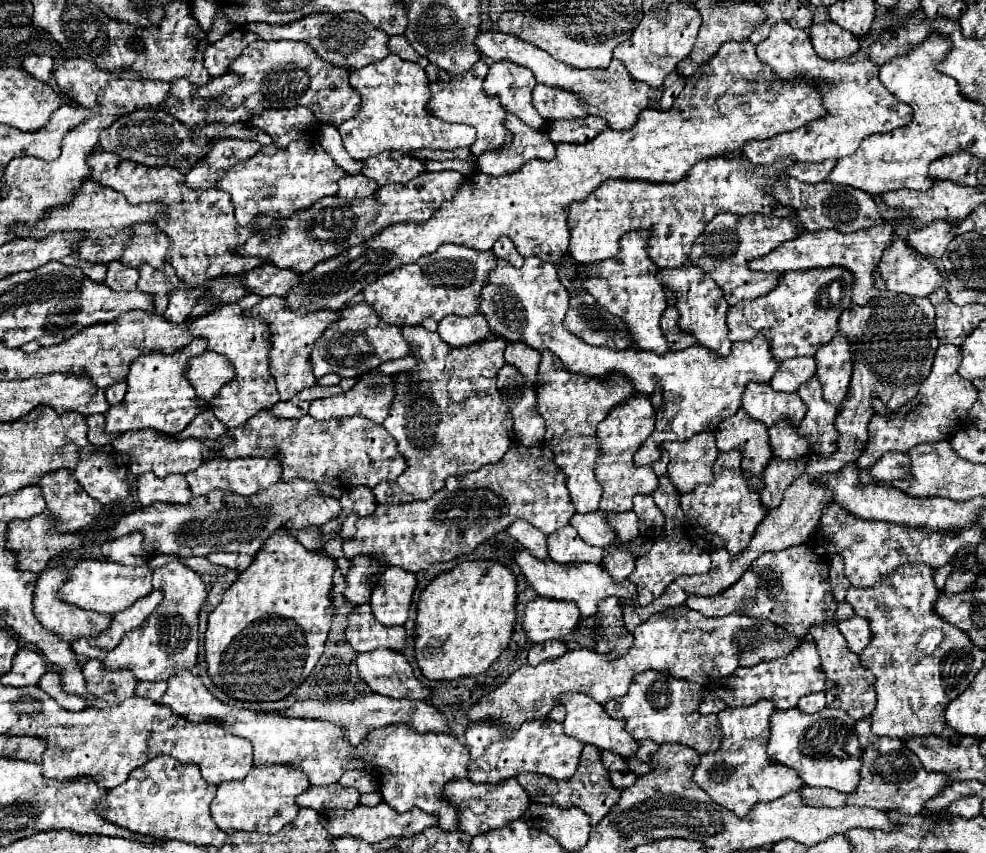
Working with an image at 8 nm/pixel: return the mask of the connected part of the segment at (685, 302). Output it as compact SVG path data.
M680 267L680 269L660 269L658 277L662 287L674 291L676 295L676 309L680 313L680 327L684 331L690 331L696 341L718 355L728 355L732 341L728 341L728 329L726 329L726 313L728 303L724 301L724 295L720 293L720 287L708 273L704 273L700 267Z

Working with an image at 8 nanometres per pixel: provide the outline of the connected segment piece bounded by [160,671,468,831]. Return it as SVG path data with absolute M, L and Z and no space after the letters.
M190 671L176 673L168 679L168 689L160 703L190 721L198 723L202 719L216 719L226 723L230 733L248 737L254 745L254 765L298 765L312 785L332 785L332 781L338 781L348 770L368 771L368 774L378 777L382 799L398 813L418 807L436 815L440 829L458 829L458 809L444 797L446 783L468 775L468 747L464 747L456 737L440 733L422 735L406 725L390 725L372 731L362 745L350 747L342 739L340 725L312 719L288 719L226 705L204 687L198 675L192 675Z

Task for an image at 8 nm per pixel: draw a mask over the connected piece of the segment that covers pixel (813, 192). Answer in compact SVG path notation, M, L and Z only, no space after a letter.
M796 179L782 181L768 189L770 195L774 195L782 205L794 207L798 211L798 217L808 231L818 229L838 229L842 233L858 231L870 225L876 225L882 221L876 203L872 197L860 189L854 189L850 185L834 185L834 183L800 183Z

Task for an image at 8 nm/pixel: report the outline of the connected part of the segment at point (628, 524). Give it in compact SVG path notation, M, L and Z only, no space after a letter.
M634 511L628 513L614 513L614 515L604 515L606 521L610 523L610 529L616 533L618 543L628 543L638 537L638 517Z

